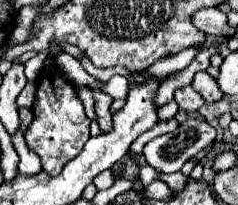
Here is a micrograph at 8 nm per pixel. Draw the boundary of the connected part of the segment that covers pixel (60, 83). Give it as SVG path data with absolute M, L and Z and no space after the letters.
M47 67L37 77L37 89L35 89L35 103L31 107L33 111L33 123L29 125L29 131L25 135L25 141L31 151L35 151L41 157L43 171L47 171L51 177L59 175L59 169L73 157L77 157L83 149L83 145L89 139L89 119L83 111L83 103L71 85L71 81L57 69Z

